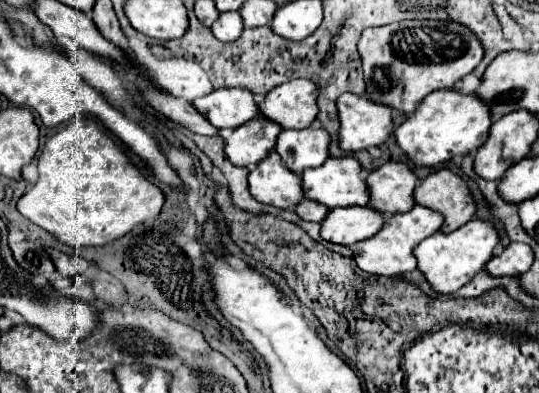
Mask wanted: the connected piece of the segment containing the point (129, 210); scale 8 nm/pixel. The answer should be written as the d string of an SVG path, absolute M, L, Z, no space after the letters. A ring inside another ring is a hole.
M77 117L47 139L39 157L39 181L19 199L17 211L31 223L51 233L57 241L73 249L81 249L113 243L115 239L125 237L137 225L144 225L143 231L147 231L149 224L159 216L163 199L163 193L141 173L139 167L131 163L125 149L105 133L105 127L97 119Z

